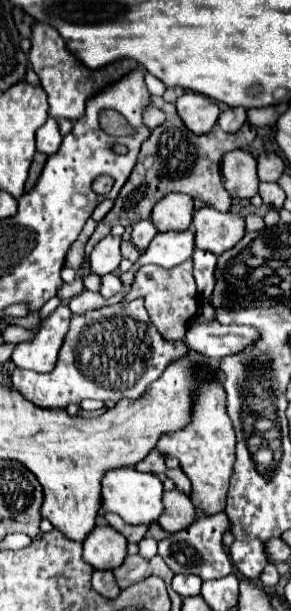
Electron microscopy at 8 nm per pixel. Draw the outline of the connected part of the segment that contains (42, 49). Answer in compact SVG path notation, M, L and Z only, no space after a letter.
M33 24L33 36L30 37L31 49L29 50L29 62L33 70L37 72L41 86L45 88L49 96L49 116L51 118L67 118L67 120L79 120L85 114L85 102L93 98L97 92L101 92L107 84L119 82L125 74L131 70L137 70L137 62L123 60L123 62L113 62L111 66L103 70L85 70L77 62L77 58L67 50L63 38L59 32L47 24Z

